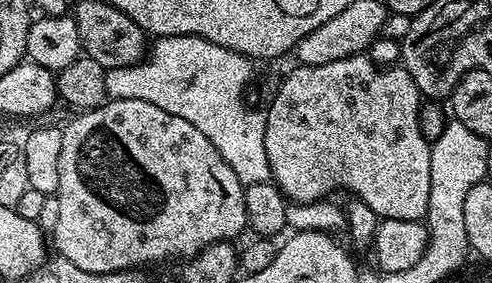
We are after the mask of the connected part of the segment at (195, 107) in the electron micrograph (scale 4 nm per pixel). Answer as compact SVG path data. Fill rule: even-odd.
M163 35L155 38L152 50L140 63L130 67L111 67L106 72L106 94L110 99L135 99L148 101L148 105L156 105L164 109L164 113L172 113L176 117L184 117L184 121L196 125L212 145L216 145L216 153L232 165L232 173L242 182L243 187L257 183L271 182L268 165L268 149L264 149L264 129L266 116L261 110L253 111L246 104L246 86L254 75L255 64L247 55L238 50L224 49L224 45L216 45L204 37L195 35Z

